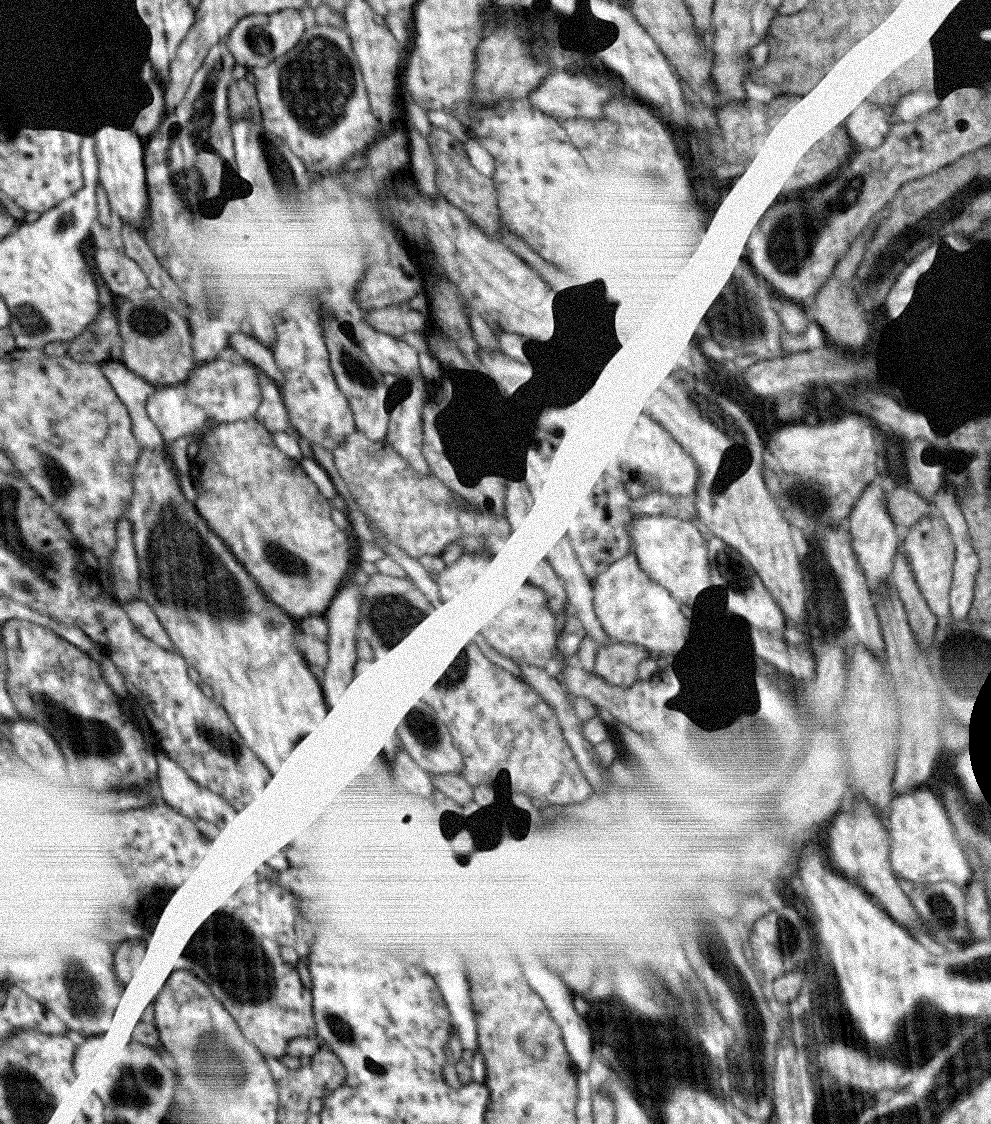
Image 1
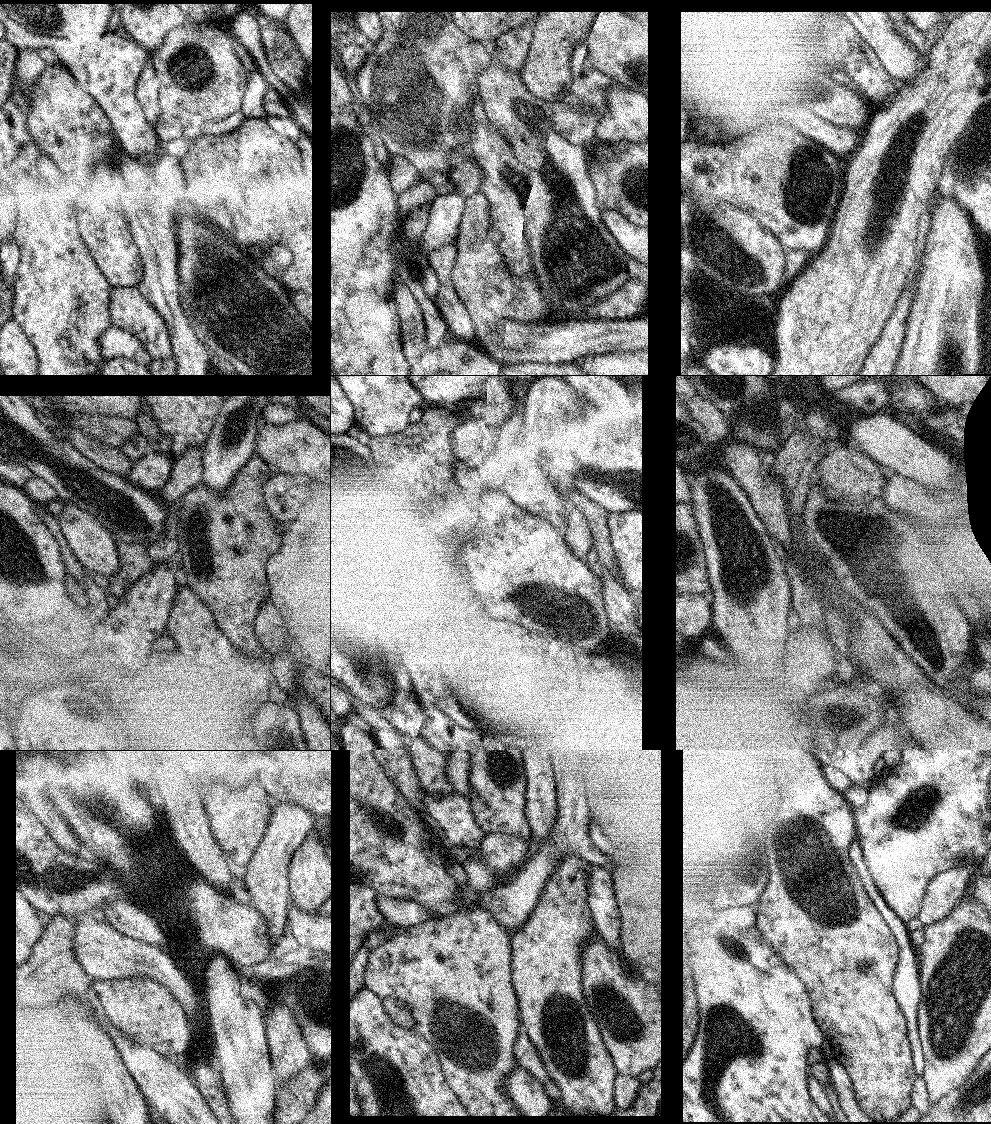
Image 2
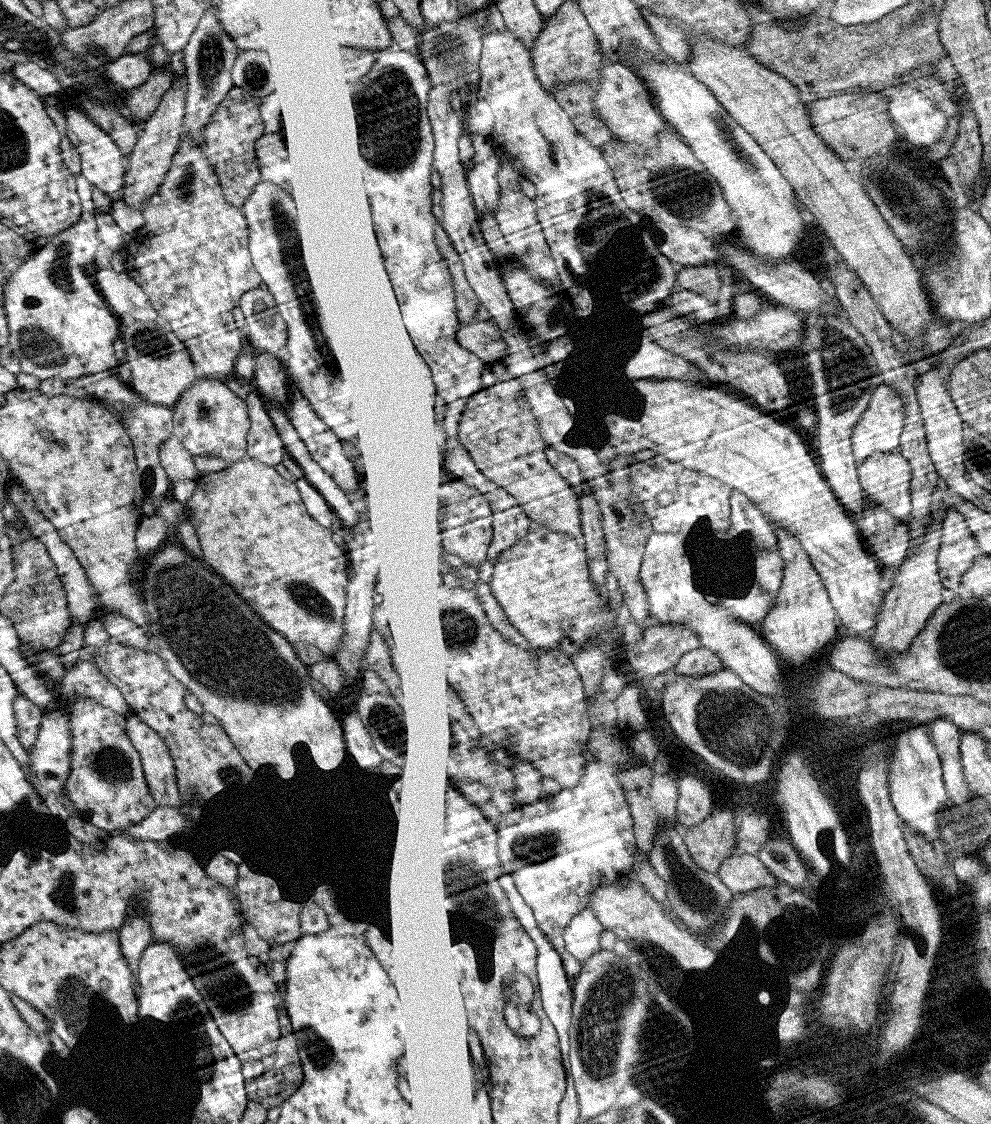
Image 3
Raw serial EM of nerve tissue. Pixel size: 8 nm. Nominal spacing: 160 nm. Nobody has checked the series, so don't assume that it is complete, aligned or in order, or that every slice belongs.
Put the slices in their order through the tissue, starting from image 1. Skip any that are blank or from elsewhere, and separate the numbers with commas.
1, 3, 2

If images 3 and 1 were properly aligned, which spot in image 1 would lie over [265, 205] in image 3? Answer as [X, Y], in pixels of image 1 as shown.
[266, 177]

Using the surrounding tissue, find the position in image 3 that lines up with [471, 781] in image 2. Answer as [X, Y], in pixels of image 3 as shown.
[88, 774]

